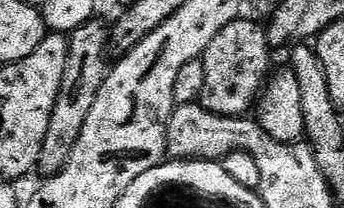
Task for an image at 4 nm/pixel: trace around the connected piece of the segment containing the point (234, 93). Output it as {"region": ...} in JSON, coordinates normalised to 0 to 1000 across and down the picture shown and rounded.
{"region":[[[698,77],[666,106],[628,173],[616,173],[616,212],[584,269],[593,308],[593,433],[581,500],[605,538],[628,538],[640,558],[701,567],[715,529],[747,495],[788,351],[785,255],[791,226],[773,188],[770,139],[759,120],[724,106],[715,77]]]}

